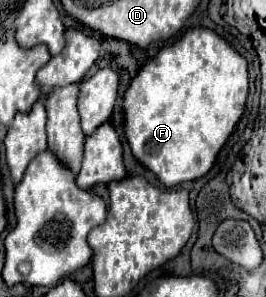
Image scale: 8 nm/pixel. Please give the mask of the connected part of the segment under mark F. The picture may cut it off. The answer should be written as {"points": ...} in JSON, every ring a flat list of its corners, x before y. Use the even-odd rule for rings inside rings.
{"points":[[210,29,186,31,180,41,160,49,154,59,142,65,124,93,124,129,132,155,166,187,178,187,204,177,242,119,248,91,248,63,242,55]]}

